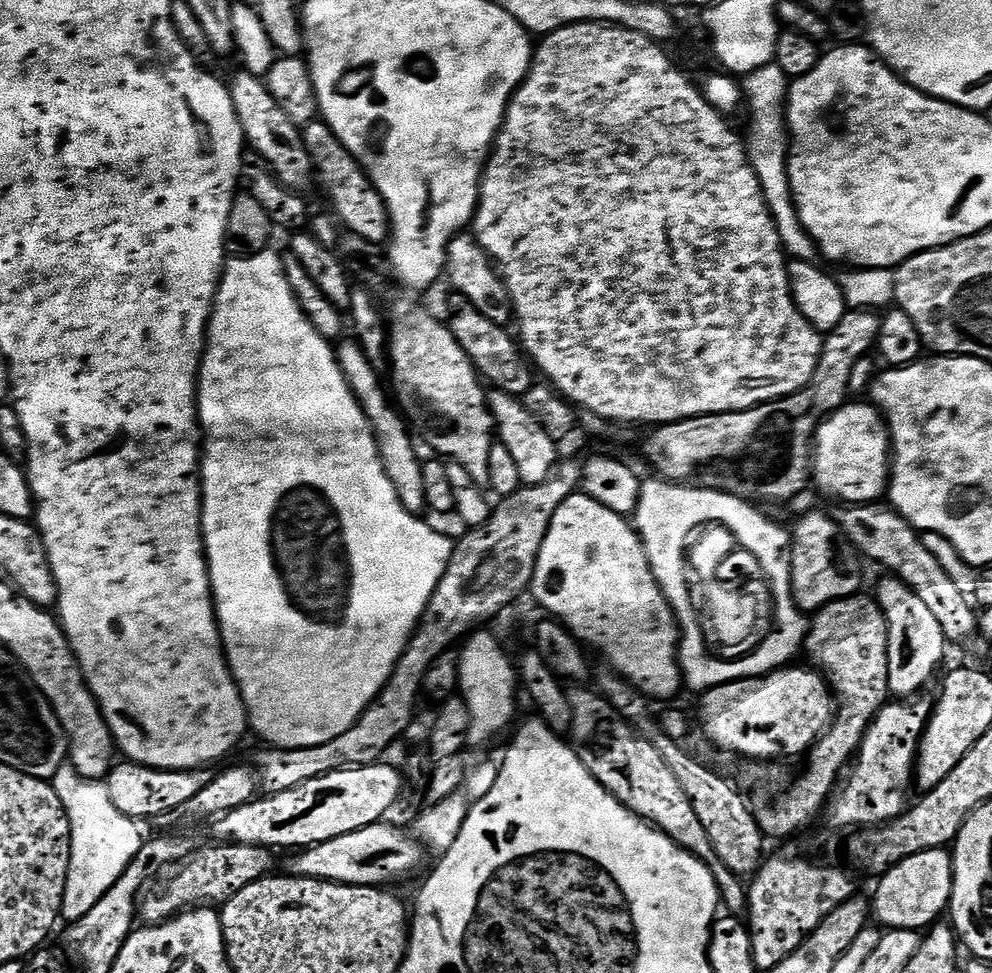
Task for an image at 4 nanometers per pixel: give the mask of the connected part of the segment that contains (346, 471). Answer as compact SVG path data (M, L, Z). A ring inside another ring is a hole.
M272 250L240 254L229 259L224 265L224 274L220 278L220 289L216 291L216 302L212 306L212 318L208 321L208 335L204 349L204 359L200 361L200 375L198 377L198 411L200 414L200 426L202 429L202 467L200 470L200 521L204 531L204 555L208 557L208 577L212 583L212 598L216 606L216 622L220 625L220 638L224 641L224 655L228 658L228 666L232 669L232 676L240 688L244 699L244 705L248 711L248 722L251 731L257 732L265 741L265 745L273 748L305 748L306 746L322 746L330 742L330 738L338 738L338 734L346 734L350 726L354 726L360 715L368 709L369 704L379 697L380 691L388 685L390 674L394 666L400 661L400 655L404 653L404 647L408 645L408 639L416 631L422 614L446 570L446 566L452 557L454 547L453 537L443 536L436 528L431 528L426 521L417 513L406 510L394 490L394 482L386 474L386 470L380 461L376 439L372 433L370 422L362 410L362 406L354 398L350 386L340 369L340 363L336 360L333 345L324 340L314 326L302 314L298 302L294 298L294 290L290 290L290 282L286 282L284 262L279 255L275 256Z

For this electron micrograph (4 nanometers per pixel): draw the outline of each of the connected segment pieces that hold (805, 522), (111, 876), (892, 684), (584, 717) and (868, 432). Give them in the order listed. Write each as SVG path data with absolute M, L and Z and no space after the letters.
M808 512L796 525L791 525L790 570L792 600L805 614L815 614L828 604L857 595L860 588L861 557L836 525L835 519L824 512Z
M65 762L51 778L51 786L54 794L62 802L66 814L70 818L70 870L66 878L66 890L64 891L64 901L60 907L61 917L65 921L71 922L90 914L98 902L102 902L102 894L122 878L126 866L134 862L138 850L144 845L145 833L140 833L141 825L137 821L130 819L118 806L114 806L114 801L110 799L110 790L104 780L87 780L74 770L71 762Z
M895 578L884 579L888 580L877 586L874 599L888 627L888 690L893 697L912 698L923 693L920 691L935 678L944 660L944 631L938 626L938 618L934 618L934 613L909 584Z
M572 686L568 688L570 698L570 710L572 711L572 731L570 733L571 743L576 749L578 758L598 778L598 782L610 795L618 798L622 806L626 806L636 816L648 821L654 828L665 832L670 839L680 848L685 848L690 854L697 856L701 862L708 867L710 874L714 874L714 882L720 887L720 899L727 915L743 917L748 910L748 890L745 881L729 870L726 862L714 854L714 846L710 846L710 838L706 835L706 830L702 822L698 822L698 814L694 814L694 806L690 806L690 798L682 791L682 785L678 783L678 778L674 778L674 773L670 766L666 766L666 758L654 750L654 746L646 737L641 736L631 724L627 724L623 718L610 706L610 702L603 696L597 694L588 686Z
M845 403L844 407L820 421L814 437L814 484L828 496L841 496L845 505L870 504L887 493L890 479L890 437L879 408L871 403Z

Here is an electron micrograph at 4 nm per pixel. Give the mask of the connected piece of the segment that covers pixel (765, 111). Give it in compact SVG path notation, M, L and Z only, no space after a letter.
M776 63L762 64L752 69L742 80L742 96L752 115L752 129L746 132L748 161L760 183L764 200L768 203L770 214L776 223L776 229L783 242L785 253L797 260L815 259L818 249L796 213L796 204L792 200L792 187L788 177L788 153L790 151L790 133L786 127L786 101L790 87L789 77Z

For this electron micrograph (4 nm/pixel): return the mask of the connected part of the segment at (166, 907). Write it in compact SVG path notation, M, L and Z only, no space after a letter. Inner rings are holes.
M216 842L213 844L213 848L200 849L199 847L183 864L175 870L169 871L167 875L157 879L151 885L150 891L138 904L138 916L145 925L161 923L175 916L177 912L183 912L197 906L222 906L230 898L234 898L234 894L238 894L238 890L246 890L246 886L264 879L275 869L272 867L276 864L275 855L277 853L271 847L231 842Z

